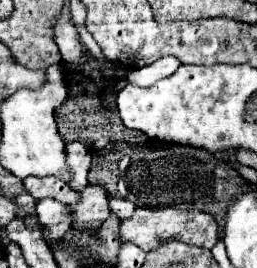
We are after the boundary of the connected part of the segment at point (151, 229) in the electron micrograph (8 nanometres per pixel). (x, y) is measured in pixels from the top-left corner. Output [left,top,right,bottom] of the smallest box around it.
[118,207,218,251]

